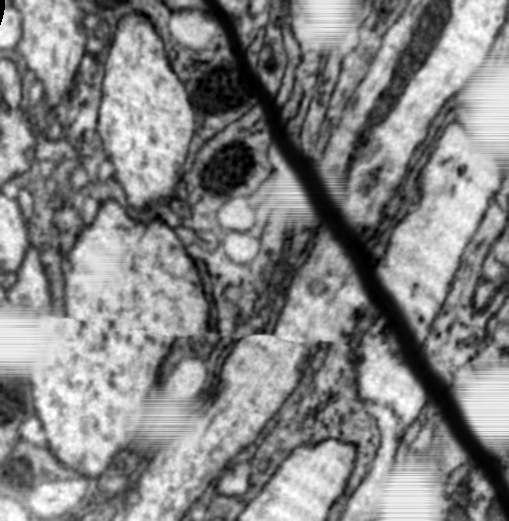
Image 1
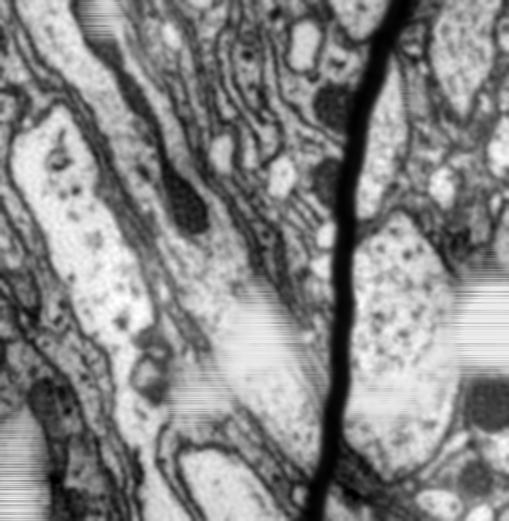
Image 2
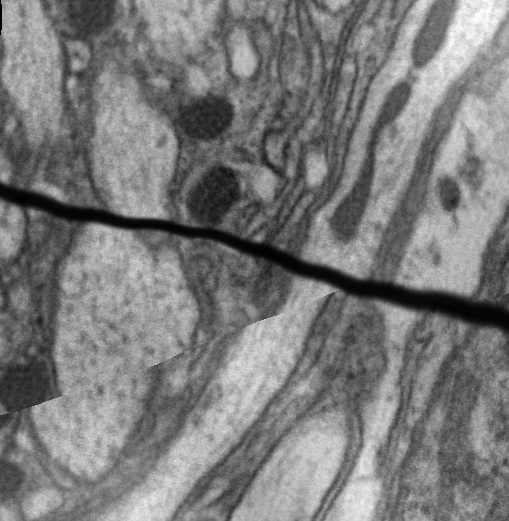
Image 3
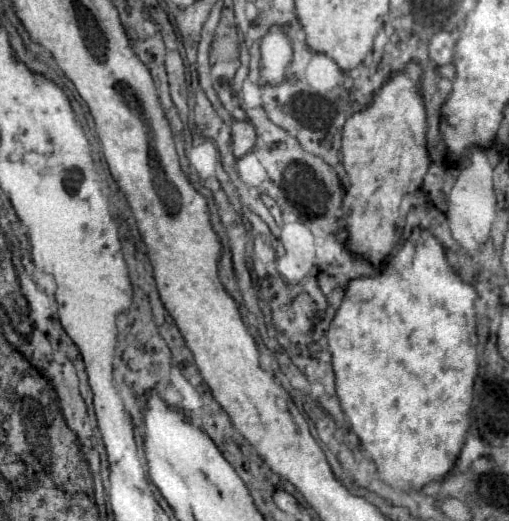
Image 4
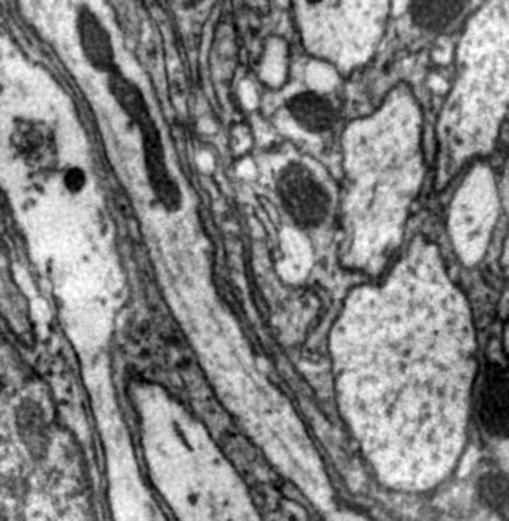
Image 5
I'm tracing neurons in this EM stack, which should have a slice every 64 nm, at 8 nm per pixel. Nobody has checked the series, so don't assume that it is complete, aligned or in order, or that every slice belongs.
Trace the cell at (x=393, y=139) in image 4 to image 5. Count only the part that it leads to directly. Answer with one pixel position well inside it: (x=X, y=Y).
(x=383, y=153)

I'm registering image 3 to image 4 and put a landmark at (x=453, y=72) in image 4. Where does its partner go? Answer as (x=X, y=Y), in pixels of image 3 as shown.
(x=67, y=82)

